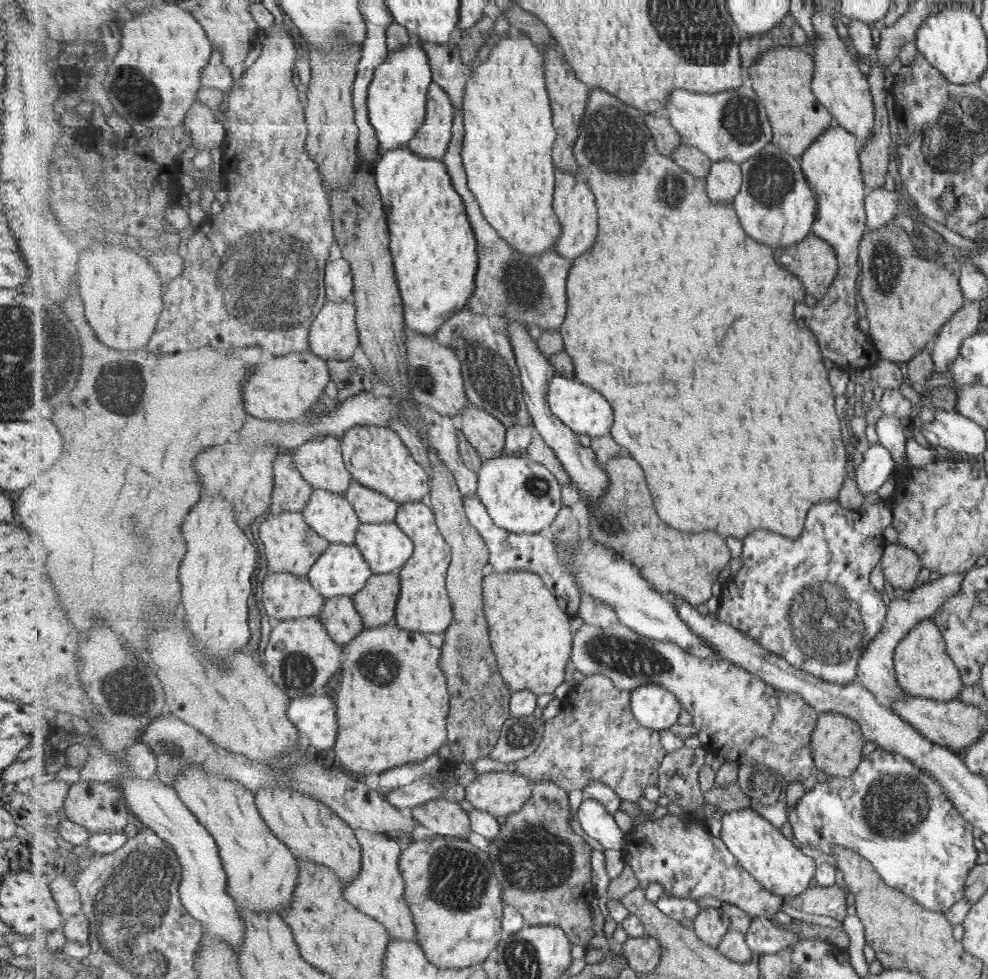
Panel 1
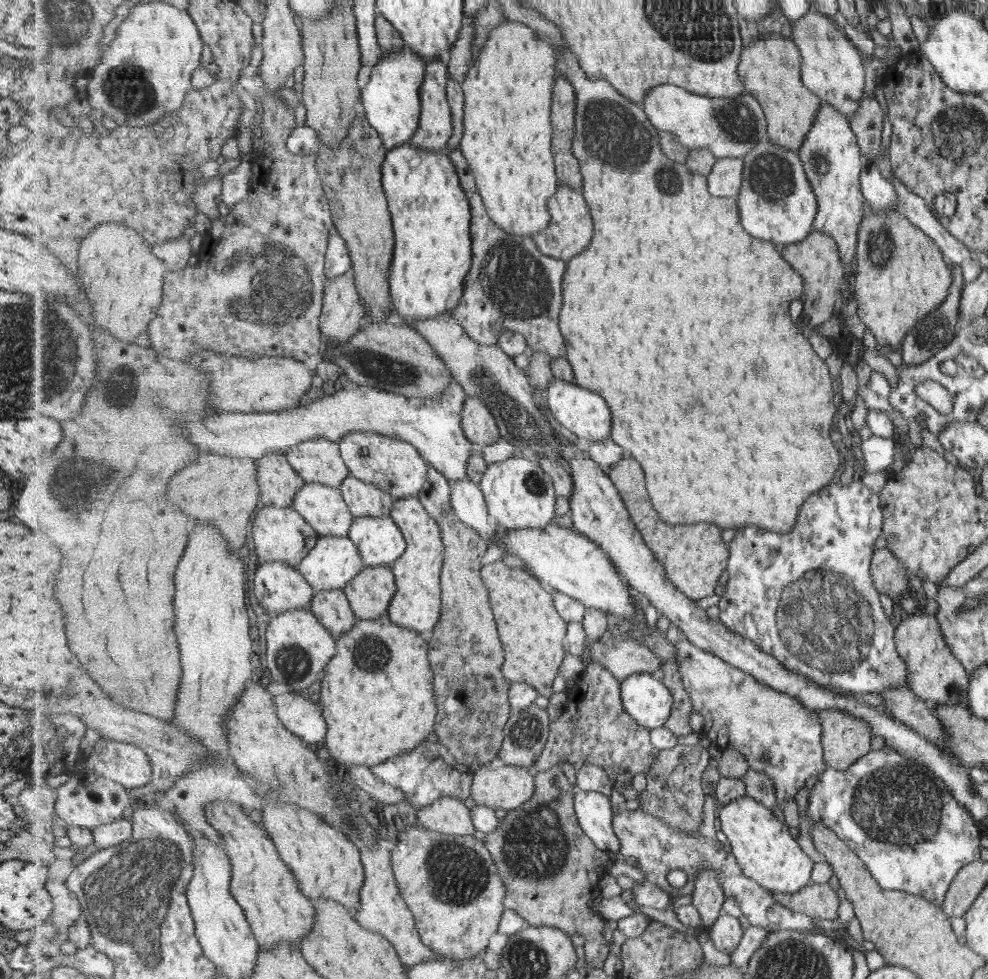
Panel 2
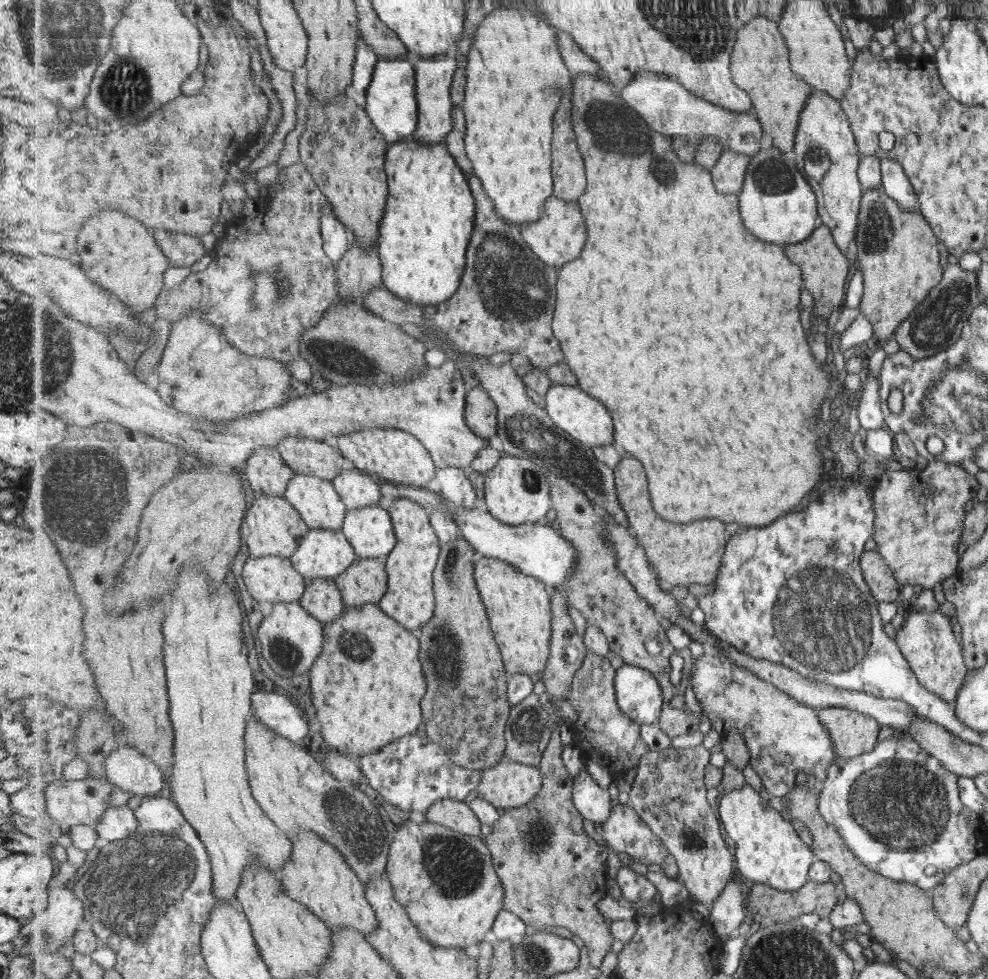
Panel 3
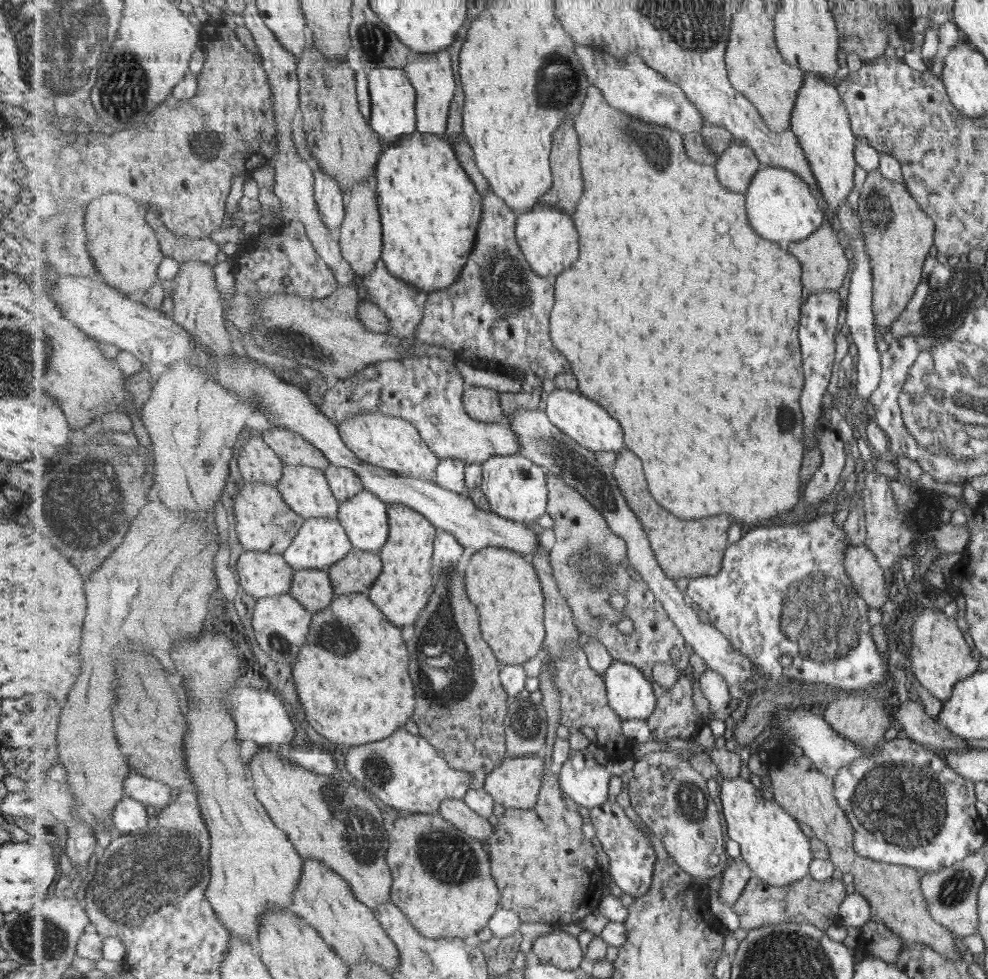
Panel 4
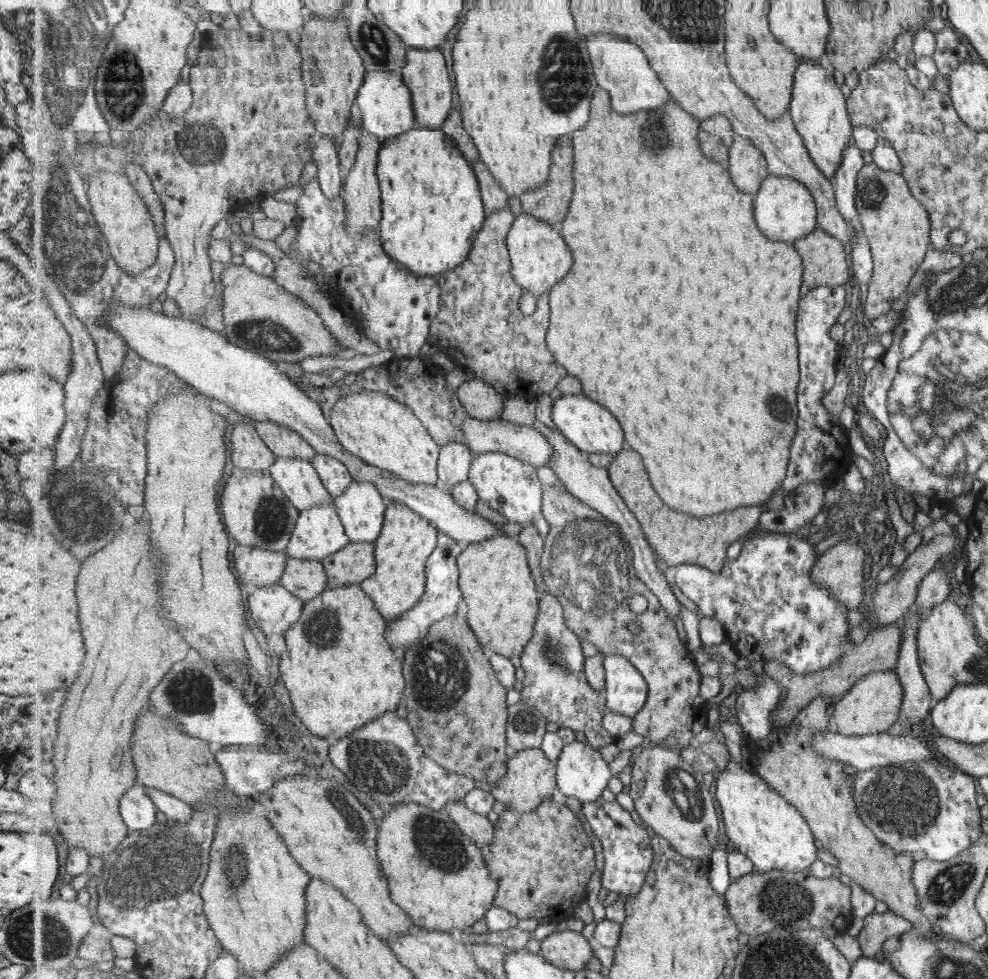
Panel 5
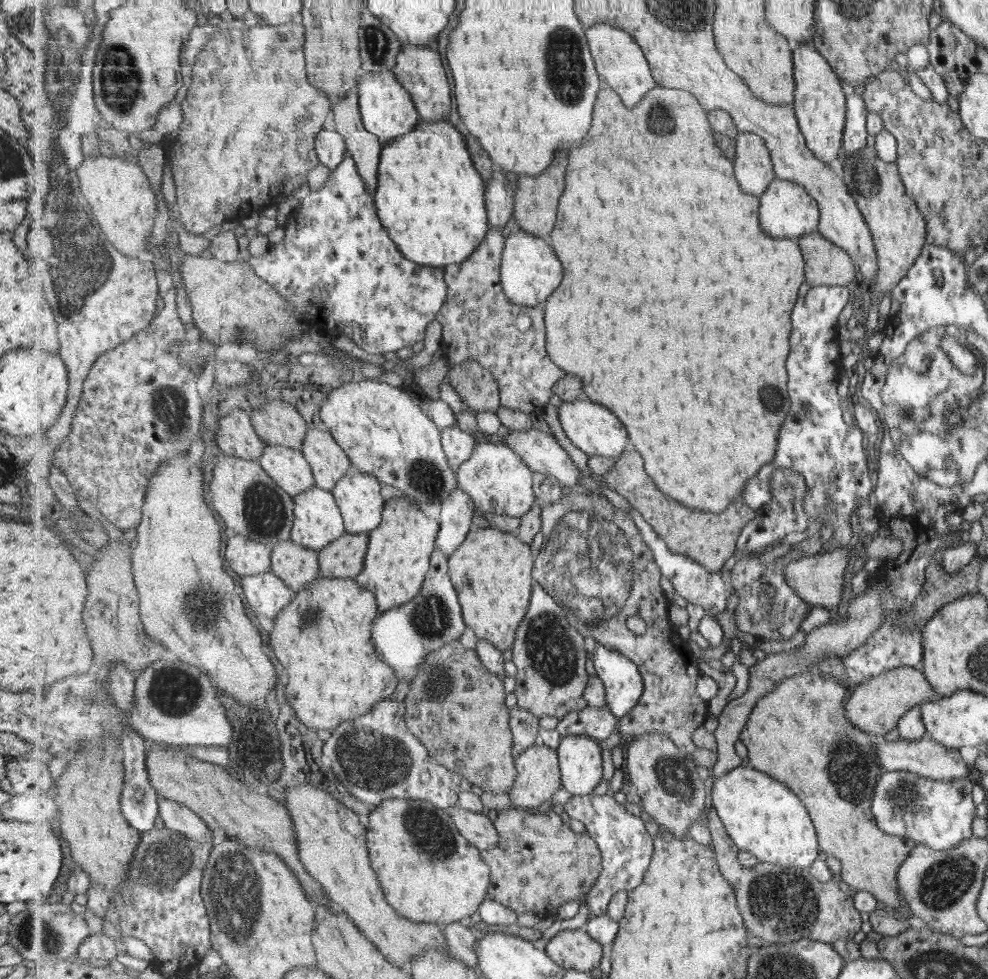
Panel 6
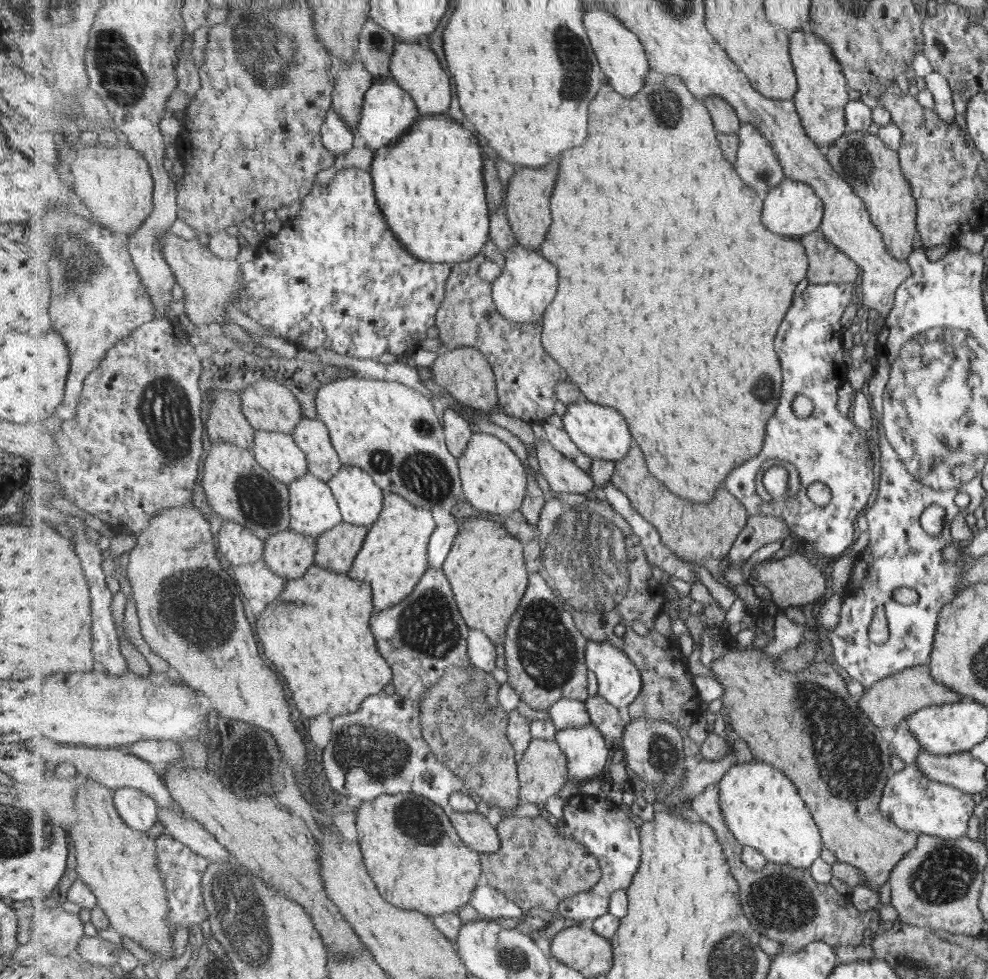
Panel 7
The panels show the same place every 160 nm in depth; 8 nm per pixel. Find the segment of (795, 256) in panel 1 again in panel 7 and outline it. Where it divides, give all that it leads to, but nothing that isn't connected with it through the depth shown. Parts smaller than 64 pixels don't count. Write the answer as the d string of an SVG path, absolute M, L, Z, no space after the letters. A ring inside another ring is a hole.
M823 231L809 233L800 239L810 260L809 283L852 283L859 278L860 266L834 245Z

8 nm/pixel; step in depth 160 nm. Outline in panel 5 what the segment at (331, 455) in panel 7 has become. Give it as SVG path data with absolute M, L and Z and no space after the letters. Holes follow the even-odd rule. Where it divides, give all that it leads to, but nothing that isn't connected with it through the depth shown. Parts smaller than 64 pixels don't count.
M317 453L311 463L320 474L324 486L334 498L341 497L352 486L354 478L351 471L338 458Z

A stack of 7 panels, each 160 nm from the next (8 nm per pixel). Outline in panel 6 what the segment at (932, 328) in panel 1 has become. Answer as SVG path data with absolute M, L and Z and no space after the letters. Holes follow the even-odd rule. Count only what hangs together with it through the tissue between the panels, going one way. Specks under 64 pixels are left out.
M865 147L858 150L856 155L848 156L844 165L839 160L837 168L848 184L852 195L856 197L858 207L870 226L877 251L877 278L875 284L869 287L868 313L864 328L867 332L878 331L877 304L887 291L901 280L908 269L918 258L923 246L926 244L926 221L916 207L915 201L904 191L903 181L900 179L896 163L881 160L877 156L876 147Z

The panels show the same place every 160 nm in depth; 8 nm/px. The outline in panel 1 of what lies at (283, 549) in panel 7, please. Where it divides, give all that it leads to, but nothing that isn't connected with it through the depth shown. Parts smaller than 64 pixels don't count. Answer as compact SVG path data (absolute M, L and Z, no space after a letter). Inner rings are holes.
M347 595L328 598L319 620L328 629L333 640L343 647L366 628L354 599Z

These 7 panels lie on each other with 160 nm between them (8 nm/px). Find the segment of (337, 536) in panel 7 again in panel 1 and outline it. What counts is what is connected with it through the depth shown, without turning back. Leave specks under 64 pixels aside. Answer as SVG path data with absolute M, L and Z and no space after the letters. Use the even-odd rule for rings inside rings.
M398 572L373 573L364 590L353 596L365 627L380 627L394 623L401 589Z

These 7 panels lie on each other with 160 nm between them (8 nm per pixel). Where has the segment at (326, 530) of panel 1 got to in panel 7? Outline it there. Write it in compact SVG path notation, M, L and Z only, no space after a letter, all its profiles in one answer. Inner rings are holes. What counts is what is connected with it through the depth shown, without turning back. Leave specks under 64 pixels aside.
M258 430L253 451L259 464L288 486L309 473L305 451L292 434Z

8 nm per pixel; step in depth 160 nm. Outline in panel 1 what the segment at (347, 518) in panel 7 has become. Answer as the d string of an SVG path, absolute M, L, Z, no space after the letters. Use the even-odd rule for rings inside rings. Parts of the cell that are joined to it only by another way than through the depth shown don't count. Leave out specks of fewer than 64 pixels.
M361 523L355 545L375 574L399 572L416 552L411 537L393 523Z

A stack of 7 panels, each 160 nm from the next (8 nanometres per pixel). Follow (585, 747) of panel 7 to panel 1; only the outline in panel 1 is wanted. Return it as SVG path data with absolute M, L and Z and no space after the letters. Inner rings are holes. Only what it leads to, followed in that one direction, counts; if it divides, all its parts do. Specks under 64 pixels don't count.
M584 797L577 810L577 817L582 830L605 849L620 851L627 846L626 833L621 832L612 813L598 800Z

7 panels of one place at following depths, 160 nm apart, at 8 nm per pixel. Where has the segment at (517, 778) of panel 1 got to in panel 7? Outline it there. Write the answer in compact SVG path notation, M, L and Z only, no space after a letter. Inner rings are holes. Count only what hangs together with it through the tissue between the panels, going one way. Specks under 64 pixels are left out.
M534 738L530 743L525 757L518 763L520 798L537 805L561 792L570 772L568 757L556 740Z

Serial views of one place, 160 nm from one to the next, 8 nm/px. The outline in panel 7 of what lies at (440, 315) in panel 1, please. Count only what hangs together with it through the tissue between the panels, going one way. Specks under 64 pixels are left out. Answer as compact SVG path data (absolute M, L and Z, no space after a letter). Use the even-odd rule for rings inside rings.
M447 114L420 116L407 135L403 136L395 145L389 145L380 148L375 152L372 164L372 177L374 178L375 192L381 210L387 217L389 226L396 233L396 237L404 243L413 256L419 260L430 263L449 263L456 265L465 261L470 261L479 255L484 249L483 246L489 242L490 236L490 206L488 203L488 192L486 191L486 182L484 179L485 154L483 148L479 146L479 140L475 138L475 133L465 130L462 123L457 123Z

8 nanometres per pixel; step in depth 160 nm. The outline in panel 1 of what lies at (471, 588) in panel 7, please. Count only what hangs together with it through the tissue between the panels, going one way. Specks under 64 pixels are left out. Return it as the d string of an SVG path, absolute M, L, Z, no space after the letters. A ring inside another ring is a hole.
M492 572L484 577L485 614L490 626L492 647L497 653L500 671L512 692L531 691L537 696L553 694L563 682L567 662L572 658L575 634L572 616L561 610L557 598L545 588L545 581L534 572Z

